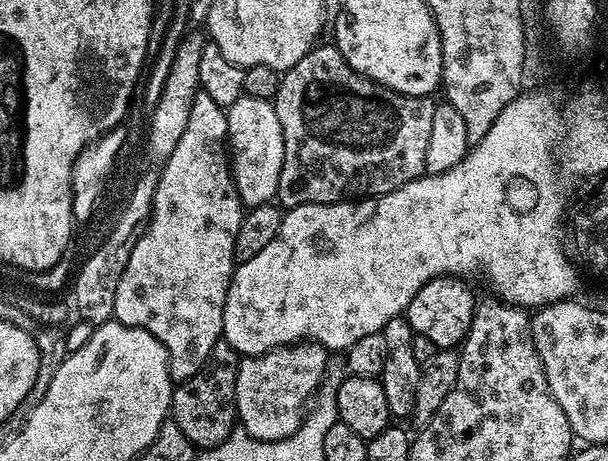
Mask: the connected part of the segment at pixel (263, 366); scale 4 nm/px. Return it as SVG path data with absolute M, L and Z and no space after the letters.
M314 341L272 347L263 355L240 358L235 386L235 414L242 430L263 443L272 443L293 434L303 423L309 400L318 392L326 376L328 362L327 348Z

